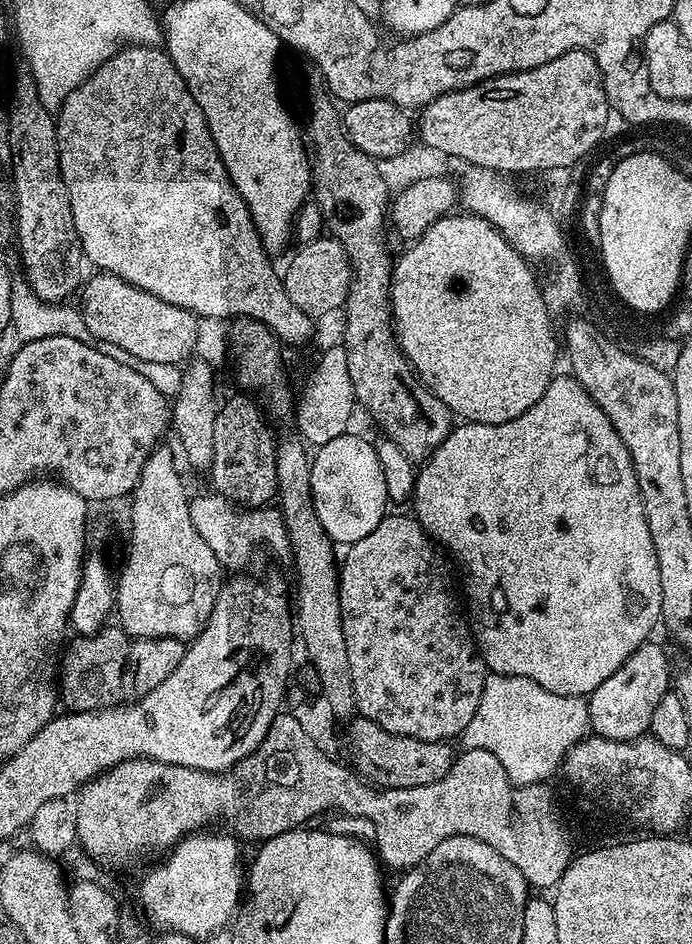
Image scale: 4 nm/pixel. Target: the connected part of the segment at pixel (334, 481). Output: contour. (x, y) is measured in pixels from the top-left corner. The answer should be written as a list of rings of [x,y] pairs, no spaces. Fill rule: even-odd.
[[[345,434],[315,449],[312,462],[312,505],[322,530],[337,545],[358,543],[382,522],[390,508],[386,478],[378,466],[376,444],[360,436]]]

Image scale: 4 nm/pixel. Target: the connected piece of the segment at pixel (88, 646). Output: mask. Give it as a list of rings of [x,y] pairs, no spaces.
[[[105,626],[93,636],[77,635],[72,645],[69,643],[62,652],[62,663],[58,668],[58,692],[62,697],[62,704],[68,712],[99,712],[106,708],[119,705],[120,692],[126,688],[126,669],[130,663],[128,646],[130,637],[119,626]]]

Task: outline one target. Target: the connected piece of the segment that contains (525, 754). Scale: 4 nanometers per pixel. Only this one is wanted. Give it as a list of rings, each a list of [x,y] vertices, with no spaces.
[[[492,672],[484,683],[482,702],[478,702],[478,710],[474,710],[470,726],[466,726],[462,744],[464,748],[490,750],[493,761],[506,770],[508,779],[513,784],[523,786],[544,784],[555,772],[557,775],[565,756],[574,745],[589,735],[589,732],[588,702],[585,697],[554,694],[525,676],[503,676],[501,672]]]

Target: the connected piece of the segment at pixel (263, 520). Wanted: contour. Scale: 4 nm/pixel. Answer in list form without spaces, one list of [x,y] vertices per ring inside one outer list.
[[[219,494],[212,496],[193,495],[188,502],[190,522],[194,522],[194,530],[202,534],[206,546],[214,550],[214,558],[218,558],[221,569],[229,573],[240,574],[260,551],[265,548],[272,556],[287,561],[290,556],[288,531],[284,525],[284,516],[279,507],[245,508],[237,506]]]

